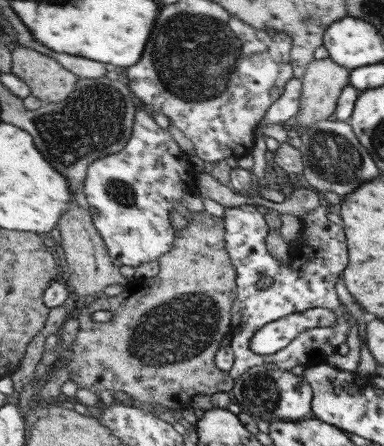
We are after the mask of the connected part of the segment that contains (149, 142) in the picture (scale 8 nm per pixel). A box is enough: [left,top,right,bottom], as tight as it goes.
[83,103,196,268]

